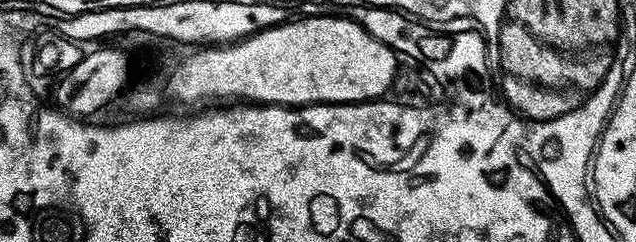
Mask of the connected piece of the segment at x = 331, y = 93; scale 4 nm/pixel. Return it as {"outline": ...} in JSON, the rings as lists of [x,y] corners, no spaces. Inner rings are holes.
{"outline":[[[306,16],[306,17],[303,17],[303,20],[302,20],[302,24],[304,24],[304,28],[296,28],[296,24],[297,24],[297,21],[296,21],[296,20],[295,20],[295,19],[290,19],[290,20],[286,20],[286,21],[284,21],[284,23],[283,23],[283,24],[273,24],[273,25],[272,25],[272,27],[271,27],[271,28],[269,28],[269,29],[267,29],[267,30],[261,30],[261,31],[259,31],[259,32],[253,32],[253,33],[252,33],[252,35],[251,35],[251,36],[246,36],[246,37],[244,37],[244,39],[243,39],[243,40],[241,40],[241,41],[239,41],[239,42],[228,42],[228,43],[225,43],[225,44],[224,44],[224,45],[223,45],[223,46],[204,46],[204,47],[201,47],[201,48],[200,48],[200,49],[199,49],[199,50],[194,50],[194,45],[193,45],[193,44],[192,44],[192,43],[191,43],[191,42],[189,42],[189,41],[188,41],[188,36],[20,36],[20,48],[16,48],[16,64],[20,64],[20,76],[24,76],[24,88],[28,88],[28,96],[32,96],[32,104],[36,104],[36,108],[40,108],[40,112],[52,112],[52,116],[56,116],[56,120],[64,120],[64,124],[76,124],[76,128],[92,128],[92,132],[120,132],[120,128],[136,128],[136,124],[164,124],[164,120],[168,120],[168,124],[189,124],[189,123],[190,123],[190,118],[191,118],[191,117],[192,117],[192,116],[193,116],[193,115],[194,115],[194,110],[196,110],[196,109],[199,109],[199,108],[200,108],[200,107],[201,107],[201,106],[208,106],[208,105],[211,105],[211,104],[208,104],[208,103],[210,103],[210,102],[211,102],[211,100],[220,100],[220,101],[216,101],[216,102],[251,102],[251,103],[252,103],[252,104],[253,104],[253,105],[256,105],[256,106],[303,106],[303,105],[305,105],[305,104],[358,104],[358,103],[361,103],[361,102],[371,102],[371,101],[373,101],[373,100],[375,100],[375,99],[377,99],[377,98],[380,98],[380,97],[383,97],[383,95],[384,95],[384,91],[385,91],[385,90],[386,90],[386,86],[387,86],[387,85],[388,85],[388,83],[389,83],[389,82],[390,82],[390,70],[391,70],[391,69],[392,69],[392,68],[393,68],[393,66],[392,66],[392,63],[391,63],[391,62],[390,62],[390,54],[389,54],[389,52],[388,52],[388,48],[387,48],[387,46],[385,46],[385,45],[384,45],[384,44],[383,44],[383,43],[382,43],[382,42],[381,42],[381,40],[379,40],[379,39],[378,39],[378,38],[374,38],[374,37],[373,37],[373,36],[371,36],[371,34],[369,34],[369,32],[367,32],[367,31],[366,31],[366,29],[365,29],[365,28],[363,28],[363,27],[362,27],[362,25],[360,25],[360,24],[356,24],[356,23],[355,23],[355,22],[354,22],[354,21],[352,21],[352,20],[348,20],[348,19],[346,19],[346,18],[345,18],[345,16]]]}

